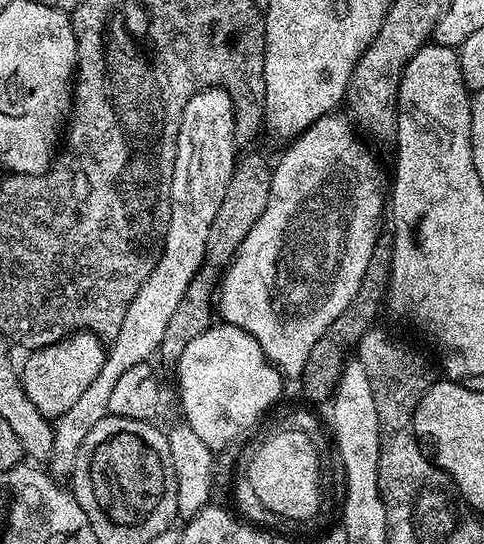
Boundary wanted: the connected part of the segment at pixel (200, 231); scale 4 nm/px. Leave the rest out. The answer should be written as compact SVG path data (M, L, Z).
M215 87L200 91L192 99L188 99L188 107L184 107L184 115L178 125L176 159L173 161L172 187L170 188L169 225L165 233L165 242L162 244L161 257L157 260L151 275L148 275L148 279L141 284L136 298L129 304L120 331L117 332L107 350L100 375L96 375L96 379L92 379L92 383L84 389L80 399L76 399L76 403L72 403L72 407L68 407L68 411L64 411L64 415L60 415L53 422L54 439L52 455L48 462L48 472L51 477L62 479L61 477L69 478L73 474L76 459L80 455L80 447L84 447L84 439L88 439L88 431L92 431L92 427L96 427L96 423L100 423L100 419L104 419L110 413L108 399L112 399L112 390L115 389L120 375L124 375L124 372L132 366L147 364L151 360L150 355L161 348L165 328L168 327L177 304L183 298L183 292L188 289L188 283L205 264L209 228L212 227L212 220L224 201L228 183L231 182L234 174L234 166L238 162L236 151L238 151L238 144L235 135L234 101L228 95L228 91Z

